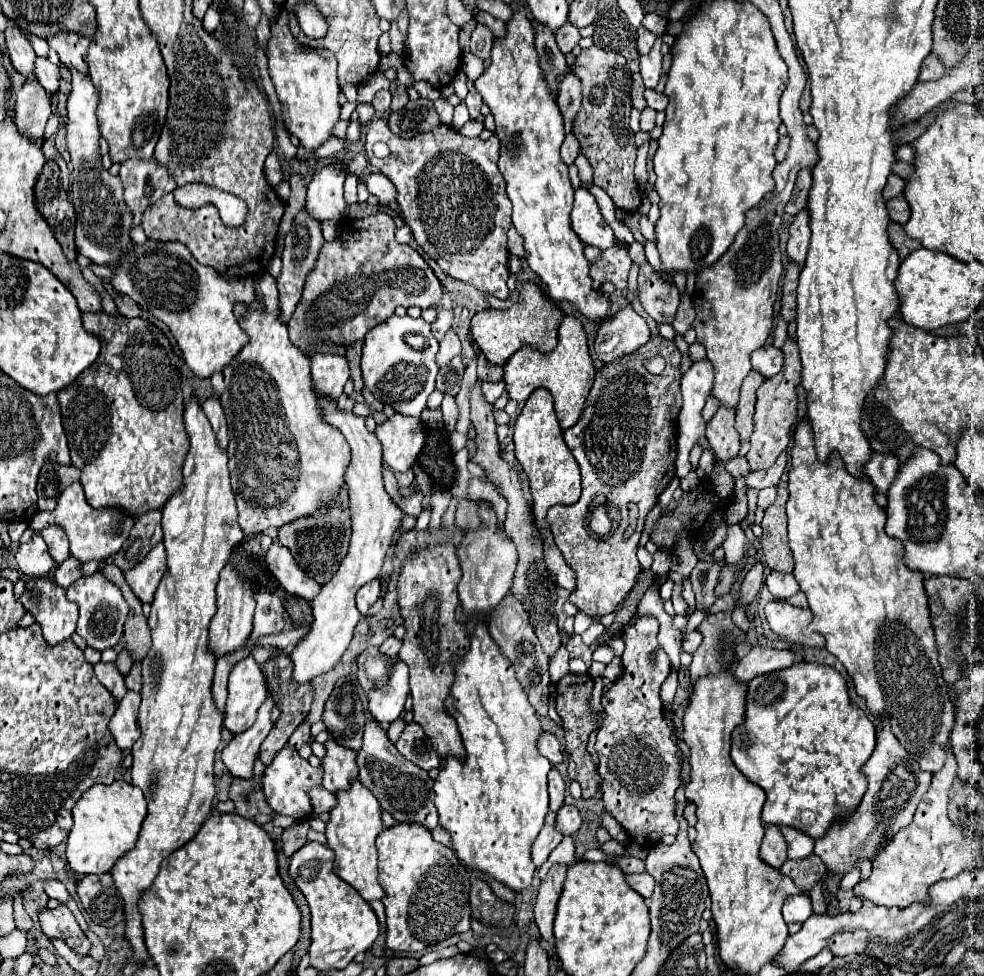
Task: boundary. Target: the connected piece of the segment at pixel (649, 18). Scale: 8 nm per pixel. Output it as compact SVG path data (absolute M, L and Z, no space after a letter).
M646 14L644 16L644 28L648 28L648 30L652 30L652 34L654 36L662 36L664 34L664 30L666 30L666 18L662 18L662 16L658 16L658 14Z

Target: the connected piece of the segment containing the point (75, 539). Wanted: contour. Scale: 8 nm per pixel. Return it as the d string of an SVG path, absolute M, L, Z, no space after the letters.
M74 482L60 494L60 500L54 510L36 512L28 526L34 532L44 530L46 526L60 526L70 540L70 554L80 562L90 562L90 560L102 560L102 558L114 556L120 550L120 546L124 544L124 540L128 538L128 532L134 526L134 518L124 514L124 510L120 510L120 508L116 508L116 510L114 508L112 510L92 508L86 502L80 482Z

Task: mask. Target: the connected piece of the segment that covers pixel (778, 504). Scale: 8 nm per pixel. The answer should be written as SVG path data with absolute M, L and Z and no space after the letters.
M790 458L788 463L780 478L780 484L778 484L778 496L772 502L772 506L768 506L764 512L764 520L762 520L764 532L760 538L768 568L778 570L778 572L792 572L794 570L794 560L792 560L792 552L788 548L788 536L786 536L786 508L784 508L786 498L788 498Z

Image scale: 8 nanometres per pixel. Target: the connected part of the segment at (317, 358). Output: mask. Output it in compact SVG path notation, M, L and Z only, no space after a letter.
M314 354L310 358L310 370L314 390L322 396L338 400L346 380L350 378L348 360L340 354Z

